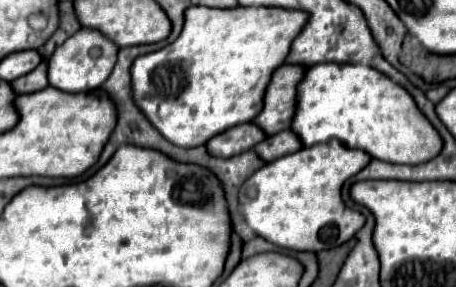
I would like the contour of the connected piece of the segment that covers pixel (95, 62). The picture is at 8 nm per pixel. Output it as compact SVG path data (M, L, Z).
M80 28L62 46L58 46L50 58L46 58L48 82L52 88L58 88L58 90L70 92L70 94L98 90L114 68L116 52L118 52L118 48L114 48L114 44L102 40L102 36L98 36L98 32L90 32L86 28Z

